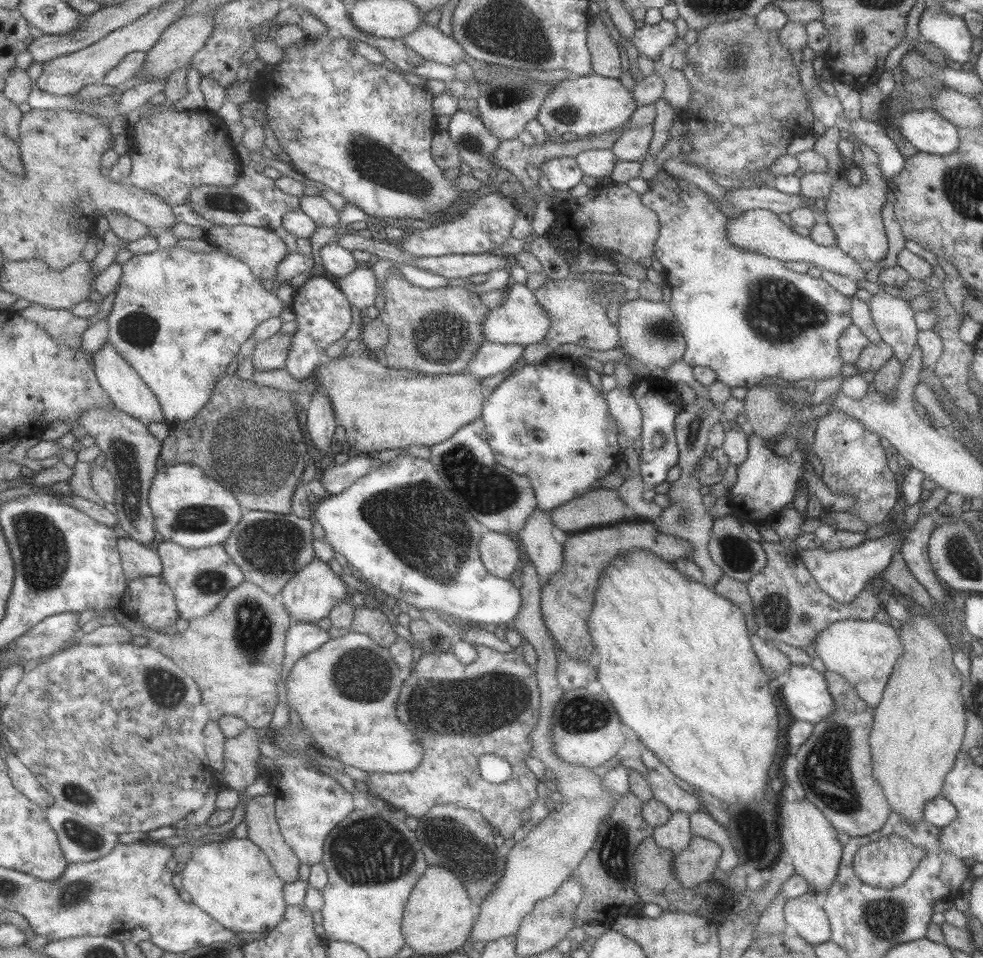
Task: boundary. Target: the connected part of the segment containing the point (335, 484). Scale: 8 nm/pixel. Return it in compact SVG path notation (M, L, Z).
M363 454L362 458L354 458L343 464L326 464L321 480L331 495L338 495L346 492L359 478L380 468L383 464L384 462L371 454L370 458L366 458Z

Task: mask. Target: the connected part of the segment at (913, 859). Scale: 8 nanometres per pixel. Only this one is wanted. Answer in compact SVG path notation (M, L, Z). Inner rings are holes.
M892 833L860 848L854 859L854 870L860 880L876 888L896 888L910 878L913 870L928 853L928 849L906 843L900 835Z

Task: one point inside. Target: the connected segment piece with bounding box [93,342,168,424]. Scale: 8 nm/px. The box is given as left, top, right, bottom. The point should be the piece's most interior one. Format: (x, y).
(133, 394)

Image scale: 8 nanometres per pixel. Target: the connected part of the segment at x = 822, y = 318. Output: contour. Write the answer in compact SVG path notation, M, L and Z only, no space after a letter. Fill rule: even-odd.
M665 176L663 183L652 183L649 190L641 194L641 201L644 206L651 208L659 216L660 230L654 247L654 258L662 264L667 271L667 283L672 289L669 308L674 313L676 320L680 323L680 330L684 335L687 347L682 355L684 362L693 366L707 366L716 371L720 381L731 388L743 386L749 389L755 384L763 382L765 378L774 376L783 378L787 382L795 382L802 379L812 379L814 382L825 378L832 378L841 374L840 367L843 364L840 356L838 339L840 335L853 323L851 315L852 300L844 294L840 294L836 288L830 286L824 279L815 278L808 273L795 272L788 269L785 261L781 261L757 252L745 251L742 247L736 246L729 241L727 237L727 226L729 218L722 210L712 201L713 197L708 195L702 188L686 180L686 177Z

